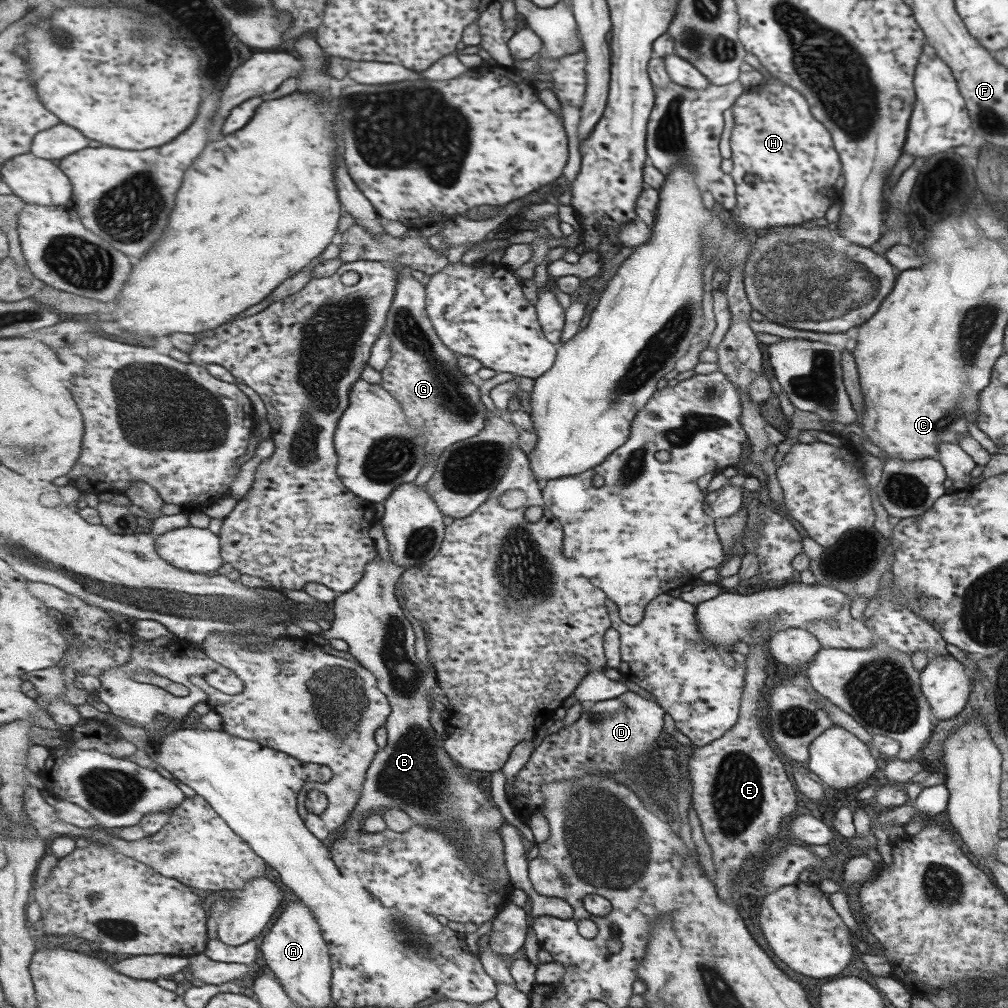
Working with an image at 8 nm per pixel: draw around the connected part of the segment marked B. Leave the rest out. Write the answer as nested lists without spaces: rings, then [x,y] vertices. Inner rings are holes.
[[[378,556],[367,565],[365,576],[357,586],[349,592],[341,593],[336,598],[333,603],[336,617],[331,622],[331,628],[323,631],[325,639],[340,638],[348,643],[347,651],[376,676],[378,688],[387,696],[392,707],[392,714],[386,723],[388,743],[377,753],[377,757],[371,763],[362,797],[353,811],[353,820],[363,823],[365,817],[377,812],[377,808],[404,810],[417,822],[417,825],[443,828],[447,836],[457,840],[459,848],[465,854],[463,858],[467,864],[476,864],[476,861],[478,864],[492,864],[493,854],[486,845],[486,839],[492,832],[500,832],[500,829],[506,825],[505,816],[503,812],[496,810],[497,807],[493,806],[493,802],[487,798],[483,788],[475,786],[469,780],[466,769],[449,756],[445,750],[443,738],[437,735],[431,722],[431,690],[438,687],[438,674],[435,671],[429,672],[429,668],[423,666],[421,660],[417,658],[417,648],[415,648],[417,636],[415,636],[413,624],[403,614],[403,608],[395,596],[397,582],[405,571],[405,567]],[[468,844],[472,844],[471,850],[467,848]]]

